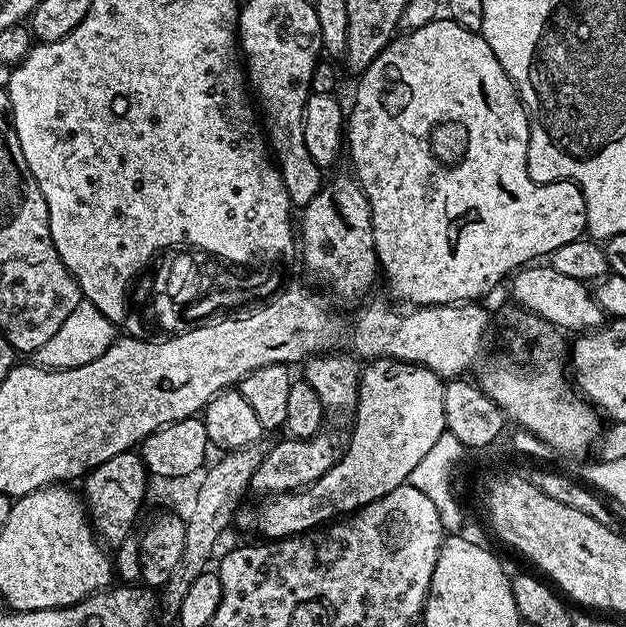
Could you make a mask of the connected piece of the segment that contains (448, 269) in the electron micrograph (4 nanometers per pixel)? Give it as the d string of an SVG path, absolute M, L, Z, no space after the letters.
M436 20L436 21L433 21L433 22L430 22L430 23L429 23L429 24L425 24L425 25L424 25L424 26L423 26L423 28L422 28L422 32L415 32L415 33L412 33L412 34L411 34L411 35L410 35L410 38L411 38L411 42L412 42L412 44L413 44L413 45L415 45L415 46L395 46L395 45L396 45L396 44L389 44L389 45L387 45L387 47L385 47L385 49L384 49L384 50L382 50L382 52L380 52L380 53L379 53L379 54L378 54L378 55L377 55L377 56L376 56L376 58L375 58L375 59L374 59L374 60L372 60L372 61L371 61L371 63L370 63L370 64L369 64L369 68L368 68L368 69L367 69L367 70L364 70L364 71L363 71L363 73L362 73L362 75L361 75L361 77L360 77L360 78L359 78L359 79L358 79L358 82L359 82L359 81L360 81L360 82L359 82L359 87L357 87L357 88L356 88L356 90L355 90L355 107L353 107L353 108L352 108L352 110L349 110L349 129L348 129L348 130L347 130L347 131L346 131L346 134L345 134L345 142L346 142L346 145L347 145L347 146L348 146L348 147L349 147L349 154L350 154L350 150L351 150L351 162L352 162L352 164L353 164L353 165L355 165L355 170L354 170L354 169L353 169L353 174L354 174L354 177L356 177L356 178L358 178L358 180L359 180L359 186L360 186L360 188L362 188L362 189L363 189L363 191L364 191L364 192L365 192L365 196L366 196L366 197L367 197L367 198L368 198L368 199L369 199L369 201L370 201L370 202L371 202L371 219L372 219L372 220L373 220L373 244L374 244L374 245L375 245L375 255L376 255L376 256L377 256L377 260L378 260L378 261L379 261L379 264L378 264L378 269L379 269L379 270L380 270L380 271L381 271L381 278L382 278L382 281L383 281L383 278L384 278L384 280L385 280L385 281L387 281L387 290L388 290L388 292L389 292L389 293L391 293L391 294L392 294L392 296L391 296L391 295L390 295L390 297L391 297L391 298L392 298L392 299L394 299L394 301L395 301L395 302L396 302L396 303L399 303L399 302L407 302L407 303L399 303L399 304L406 304L406 305L407 305L407 306L408 306L408 307L411 307L411 308L418 308L418 307L420 307L420 306L454 306L454 305L456 305L456 304L471 304L471 303L474 303L474 302L475 302L475 301L476 301L476 300L483 300L483 299L479 299L479 298L483 298L483 297L485 297L485 296L486 296L486 294L487 294L487 293L489 293L489 292L490 292L490 290L495 290L495 289L497 289L497 288L498 288L498 286L499 286L499 285L501 285L501 284L502 284L502 282L503 282L503 285L504 285L504 283L506 283L506 282L507 282L507 281L508 281L508 278L509 278L509 276L510 276L510 275L512 275L512 274L514 274L514 273L515 273L515 271L516 271L516 270L518 270L518 269L519 269L519 267L520 267L520 266L525 266L525 265L528 265L528 264L531 264L531 263L534 263L534 262L535 262L535 261L536 261L536 260L543 260L543 259L546 259L546 258L547 258L547 257L548 257L548 256L549 256L549 255L550 255L550 254L552 254L552 253L553 253L553 252L554 252L554 251L555 251L555 250L556 250L556 249L557 249L557 248L561 248L561 247L563 247L563 245L565 245L565 244L569 244L569 243L570 243L570 242L572 242L572 241L573 241L573 240L577 240L577 239L578 239L578 238L582 238L582 237L584 237L584 235L586 235L586 234L587 234L587 201L586 201L586 200L584 200L584 199L583 199L583 189L581 189L581 188L580 188L580 187L579 187L579 186L577 186L577 185L575 185L575 183L574 183L574 182L572 182L572 181L570 181L570 180L564 180L564 181L561 181L561 182L535 182L535 181L534 181L534 180L533 180L533 179L532 179L532 178L531 178L531 177L530 177L530 176L529 176L529 172L528 172L528 171L527 171L527 153L528 153L528 152L529 152L529 120L528 120L528 119L527 119L527 110L526 110L526 108L524 108L524 106L523 106L523 102L522 102L522 101L521 101L521 99L519 99L519 94L518 94L518 92L516 92L516 90L515 90L515 85L513 85L513 83L512 83L512 82L511 82L511 78L510 78L510 76L508 76L508 75L507 75L507 73L506 73L506 72L505 72L505 68L501 68L501 64L500 64L500 63L499 63L499 61L498 61L498 60L497 60L497 56L496 56L496 55L495 55L495 53L494 53L494 52L493 52L493 48L489 48L489 44L488 44L488 43L487 43L487 42L486 42L486 41L485 41L485 39L483 39L483 36L482 36L482 33L479 33L479 32L476 32L476 31L473 31L473 30L470 30L470 29L469 29L469 28L461 28L461 24L457 24L457 23L456 23L456 22L453 22L453 21L450 21L450 20Z

